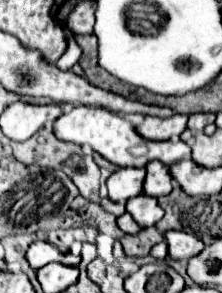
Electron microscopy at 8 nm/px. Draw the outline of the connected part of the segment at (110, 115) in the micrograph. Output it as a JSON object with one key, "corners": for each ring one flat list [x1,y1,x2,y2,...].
{"corners":[[74,106,68,114,62,114,54,122,54,134,66,142,74,142,80,146,88,144,94,152,98,152,100,156,104,156,108,162,112,162,116,166,144,168,148,160,160,160,162,164,170,166,174,162,190,158,190,146,186,142,182,142,182,140,176,140,176,142,172,142,172,140,164,140,164,142,146,140,136,132,136,128,128,120,124,120,122,116,118,116,116,112,110,112,106,108]]}

